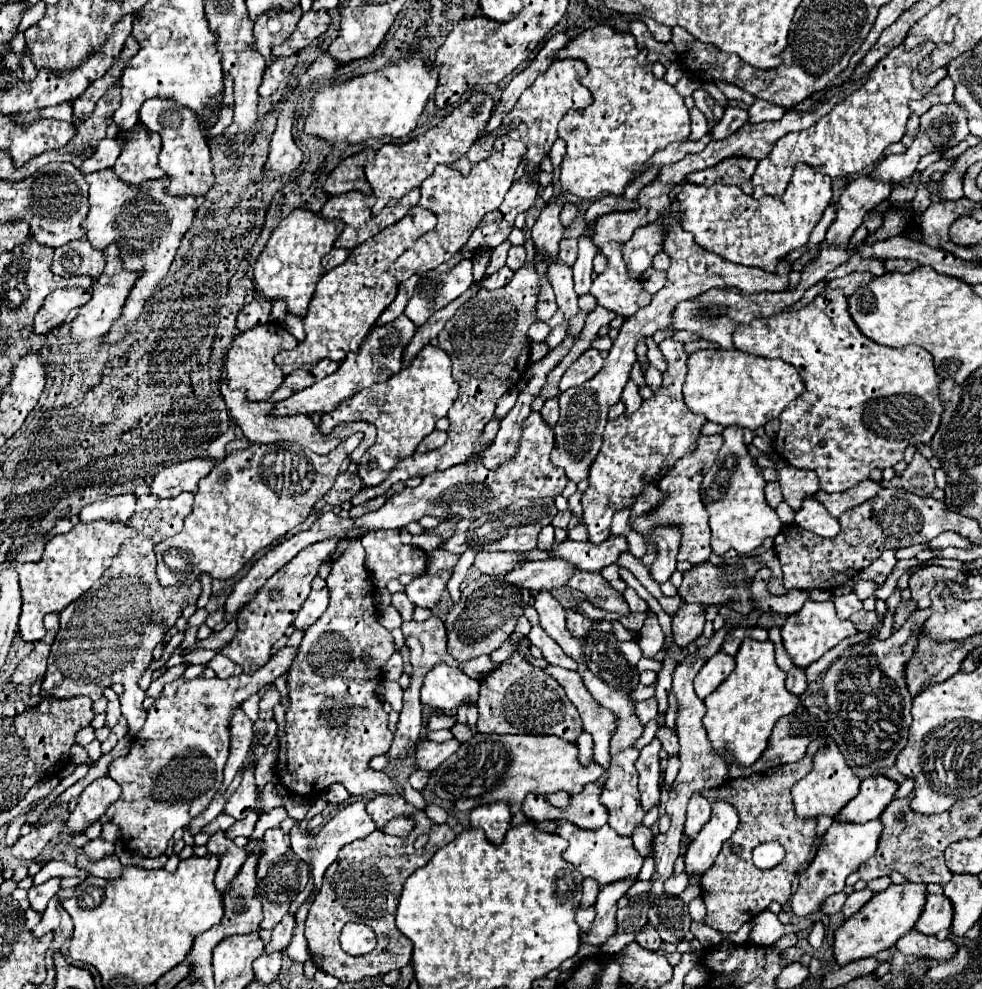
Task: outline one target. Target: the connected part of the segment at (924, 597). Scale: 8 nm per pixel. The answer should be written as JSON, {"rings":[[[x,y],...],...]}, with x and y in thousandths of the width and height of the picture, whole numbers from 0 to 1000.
{"rings":[[[947,571],[947,573],[941,573],[937,577],[933,577],[929,583],[927,583],[927,596],[929,596],[929,606],[935,610],[937,616],[943,616],[947,614],[947,598],[949,594],[955,589],[955,587],[961,587],[961,585],[967,585],[971,589],[982,589],[984,587],[984,579],[980,577],[971,577],[971,575],[965,575],[963,573],[957,573],[957,571]]]}

